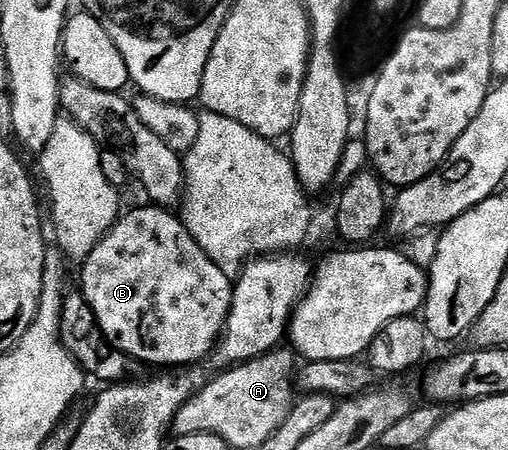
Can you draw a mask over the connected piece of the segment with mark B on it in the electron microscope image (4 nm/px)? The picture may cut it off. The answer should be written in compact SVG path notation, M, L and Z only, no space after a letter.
M163 206L146 207L135 208L132 212L124 211L116 219L110 231L99 241L99 244L93 246L80 267L83 268L79 272L79 284L83 287L80 288L81 295L87 299L87 305L93 310L95 325L99 327L100 333L115 351L132 356L137 362L143 363L144 360L147 364L187 364L190 360L197 359L211 343L211 347L216 343L217 337L220 335L227 319L227 311L231 309L233 280L232 277L227 277L230 275L221 266L217 266L211 261L209 254L205 254L205 250L201 250L201 246L197 246L193 234L189 234L189 230L184 226L182 219L176 213L174 216L171 210Z

